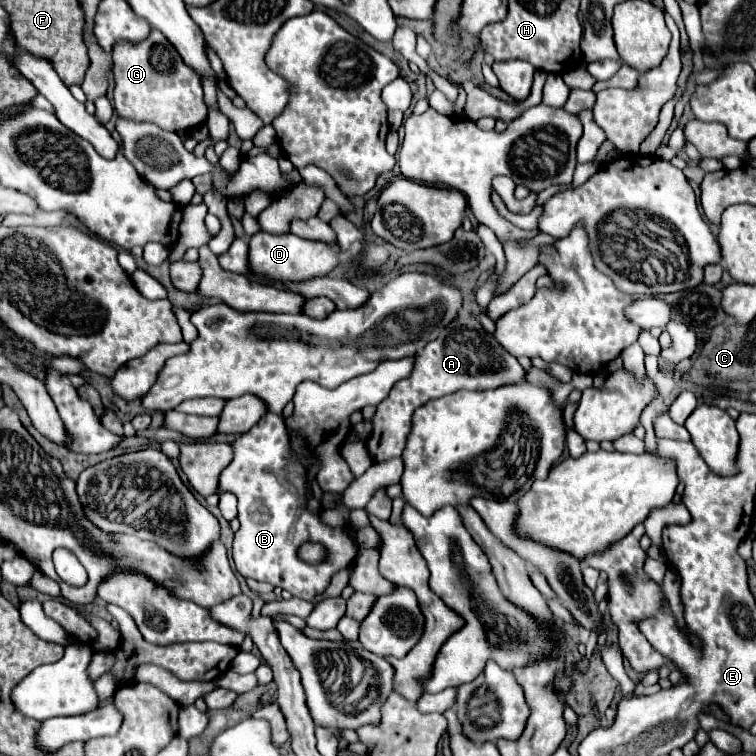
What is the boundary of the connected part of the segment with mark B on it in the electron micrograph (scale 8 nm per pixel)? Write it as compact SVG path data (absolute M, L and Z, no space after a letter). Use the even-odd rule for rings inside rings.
M245 394L233 398L225 404L221 412L219 434L243 434L233 442L235 456L233 462L221 472L219 492L233 492L239 500L239 534L233 542L233 562L243 578L253 578L259 582L269 582L289 590L295 598L315 600L327 590L329 580L335 572L349 566L357 552L355 528L349 524L327 526L319 512L307 508L311 496L307 474L297 456L291 456L291 444L283 420L267 412L267 404ZM305 542L317 542L325 548L325 560L321 564L309 564L299 558L299 548Z

